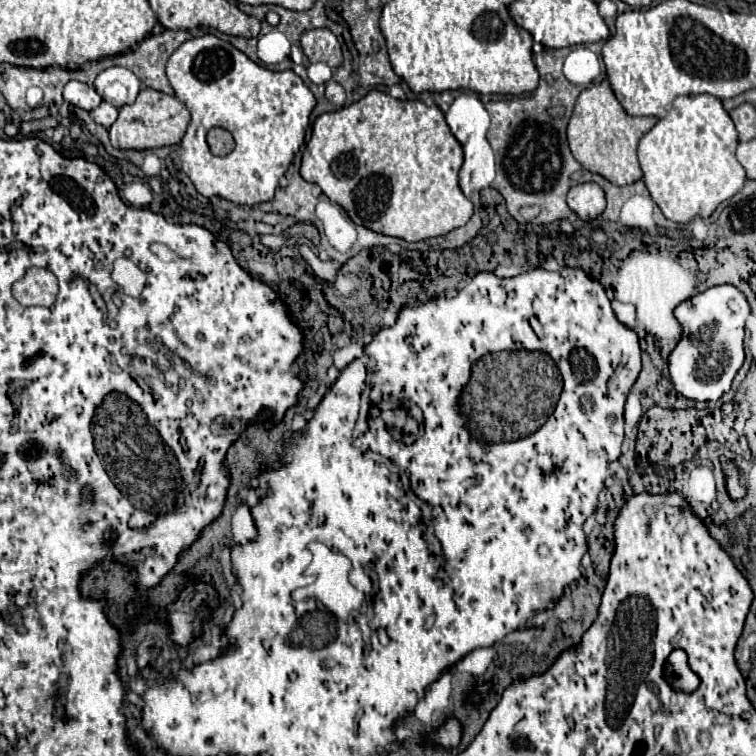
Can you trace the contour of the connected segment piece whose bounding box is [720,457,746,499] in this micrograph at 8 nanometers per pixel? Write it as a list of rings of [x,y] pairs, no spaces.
[[[720,457],[722,461],[722,471],[726,475],[726,487],[728,487],[728,493],[732,499],[740,499],[746,495],[744,491],[744,485],[742,485],[742,473],[736,465],[732,465],[730,461],[726,461],[724,457]]]

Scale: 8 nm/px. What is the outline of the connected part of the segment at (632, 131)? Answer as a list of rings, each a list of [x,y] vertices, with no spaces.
[[[604,79],[602,83],[594,83],[586,87],[572,111],[568,123],[568,145],[574,159],[588,171],[602,175],[612,185],[624,187],[642,179],[642,169],[638,165],[636,147],[644,133],[648,133],[656,125],[656,117],[632,117],[622,105],[616,101],[610,83]]]

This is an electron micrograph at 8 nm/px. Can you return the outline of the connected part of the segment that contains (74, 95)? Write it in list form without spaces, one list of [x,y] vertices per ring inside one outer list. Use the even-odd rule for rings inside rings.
[[[68,81],[64,87],[64,99],[80,109],[92,111],[94,107],[100,105],[102,97],[96,93],[96,89],[92,85],[80,83],[80,81]]]

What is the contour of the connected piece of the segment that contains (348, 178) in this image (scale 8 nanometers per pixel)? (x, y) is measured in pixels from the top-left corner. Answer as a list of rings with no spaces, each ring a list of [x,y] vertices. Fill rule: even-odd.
[[[370,91],[366,97],[362,97],[360,101],[348,105],[348,107],[342,107],[338,111],[332,111],[332,113],[324,113],[320,115],[316,121],[314,121],[314,127],[312,127],[312,139],[305,144],[305,149],[302,153],[302,161],[300,168],[300,175],[302,179],[310,181],[310,183],[316,183],[320,185],[320,189],[324,191],[324,195],[338,203],[346,215],[356,223],[356,225],[364,225],[376,233],[382,233],[382,235],[392,235],[392,237],[400,237],[404,241],[424,241],[424,239],[430,239],[430,237],[440,237],[440,235],[446,235],[450,231],[454,231],[456,227],[462,227],[468,223],[468,219],[472,217],[472,203],[464,197],[462,189],[458,187],[458,171],[462,167],[462,145],[456,141],[456,137],[452,135],[446,119],[444,119],[444,113],[438,109],[438,105],[427,105],[423,101],[417,99],[417,101],[400,101],[400,99],[394,99],[390,97],[388,93],[382,93],[382,91]]]

